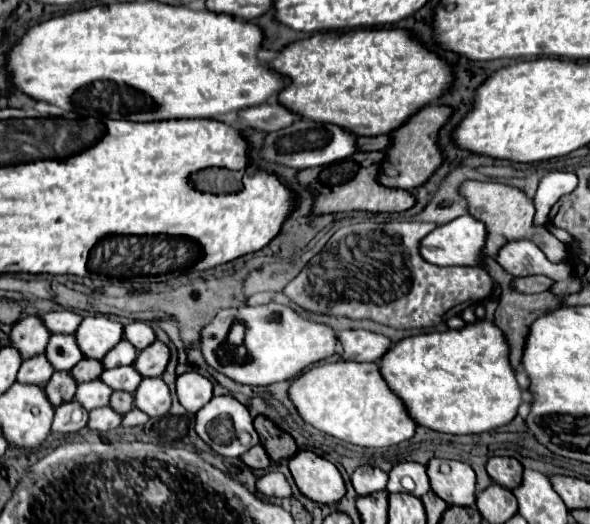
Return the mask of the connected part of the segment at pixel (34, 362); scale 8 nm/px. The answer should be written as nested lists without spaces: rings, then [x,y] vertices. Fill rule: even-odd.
[[[37,354],[33,358],[27,358],[21,368],[19,368],[19,374],[17,374],[17,380],[19,382],[25,382],[25,384],[47,384],[49,378],[53,376],[53,366],[51,362],[47,360],[45,354]]]

